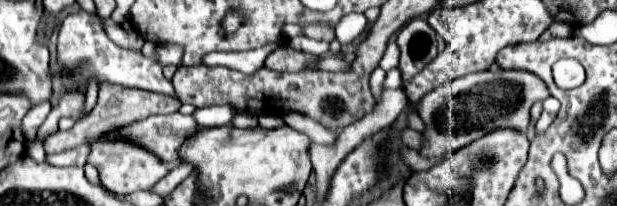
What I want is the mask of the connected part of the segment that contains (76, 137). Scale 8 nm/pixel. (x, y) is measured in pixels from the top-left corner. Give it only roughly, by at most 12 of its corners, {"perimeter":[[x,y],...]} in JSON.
{"perimeter":[[101,84],[97,106],[67,132],[45,138],[45,152],[153,114],[173,114],[177,98]]}

